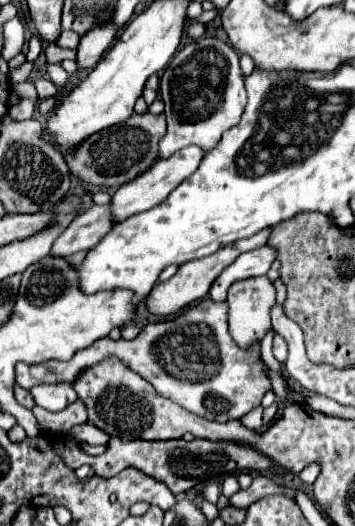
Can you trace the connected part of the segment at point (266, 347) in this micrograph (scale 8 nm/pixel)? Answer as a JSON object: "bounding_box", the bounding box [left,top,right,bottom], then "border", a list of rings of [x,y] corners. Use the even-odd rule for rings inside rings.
{"bounding_box":[261,330,282,376],"border":[[[270,330],[270,332],[266,334],[266,338],[263,338],[261,342],[262,359],[268,367],[272,368],[272,370],[278,372],[282,376],[282,364],[274,358],[272,353],[273,339],[274,330]]]}

